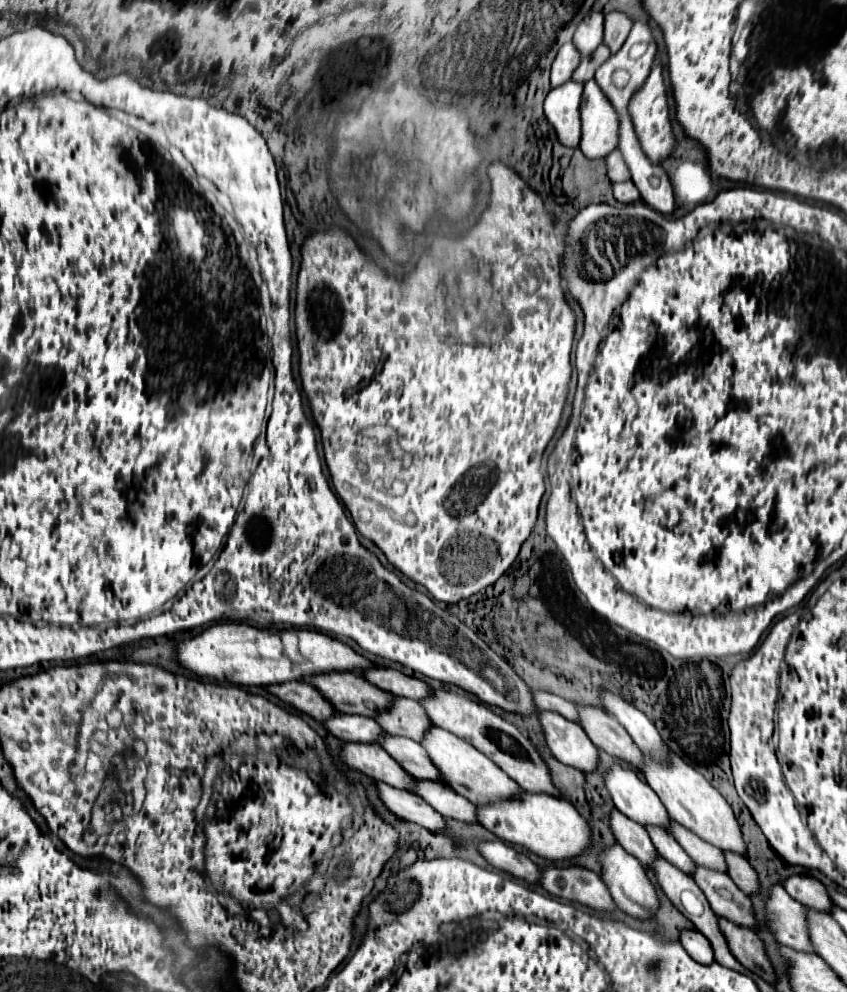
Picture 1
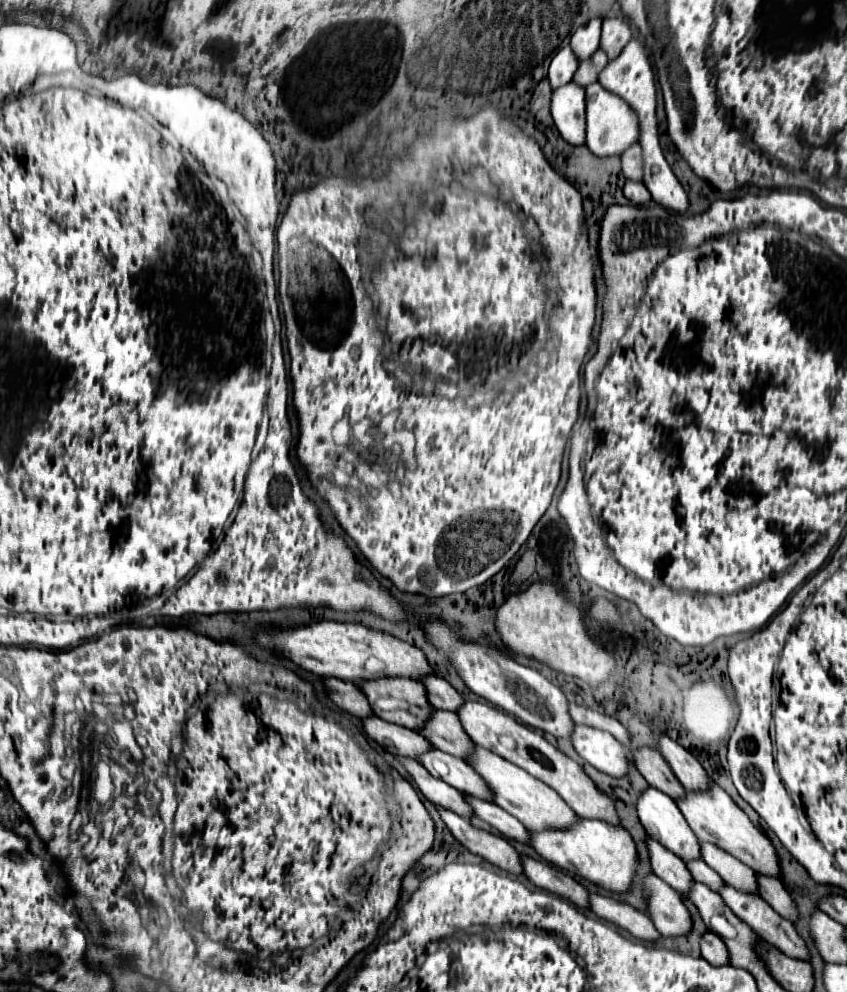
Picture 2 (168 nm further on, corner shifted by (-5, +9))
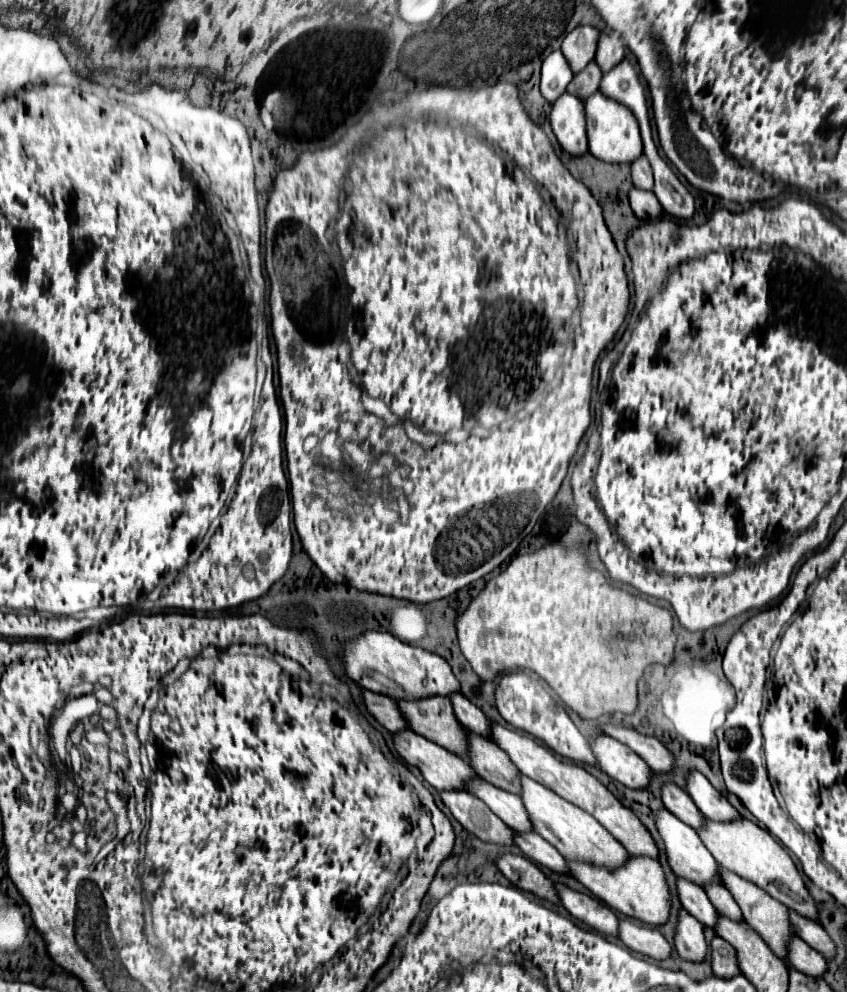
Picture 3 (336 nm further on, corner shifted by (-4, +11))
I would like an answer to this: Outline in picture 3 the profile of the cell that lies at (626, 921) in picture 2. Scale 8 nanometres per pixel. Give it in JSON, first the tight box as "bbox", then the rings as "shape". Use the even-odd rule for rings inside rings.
{"bbox":[619,918,671,960],"shape":[[[621,918],[619,938],[629,950],[649,956],[653,960],[665,960],[671,956],[671,944],[653,926],[637,924],[629,918]]]}

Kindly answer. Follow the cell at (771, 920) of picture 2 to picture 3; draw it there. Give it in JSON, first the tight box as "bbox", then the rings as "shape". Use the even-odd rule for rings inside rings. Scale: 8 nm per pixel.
{"bbox":[789,938,827,976],"shape":[[[801,938],[791,940],[789,948],[789,962],[795,970],[807,974],[807,976],[823,976],[827,970],[827,960],[815,952],[811,946],[807,946]]]}

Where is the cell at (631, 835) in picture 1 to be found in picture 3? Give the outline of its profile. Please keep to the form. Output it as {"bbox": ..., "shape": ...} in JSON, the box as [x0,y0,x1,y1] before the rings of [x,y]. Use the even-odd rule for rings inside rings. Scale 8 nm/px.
{"bbox":[677,878,719,930],"shape":[[[677,878],[677,890],[679,890],[679,900],[681,900],[683,908],[687,912],[691,912],[691,916],[695,916],[701,924],[715,930],[715,920],[719,918],[719,914],[717,914],[715,906],[707,900],[705,890],[683,878]]]}

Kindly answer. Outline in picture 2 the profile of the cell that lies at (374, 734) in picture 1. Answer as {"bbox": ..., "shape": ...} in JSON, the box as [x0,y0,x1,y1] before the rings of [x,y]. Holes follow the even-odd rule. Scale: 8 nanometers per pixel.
{"bbox":[362,716,432,758],"shape":[[[378,716],[362,718],[362,726],[364,726],[364,732],[372,740],[376,740],[384,750],[388,750],[390,754],[418,758],[422,752],[432,748],[428,744],[428,740],[420,738],[420,734],[416,734],[414,730],[408,730],[404,726],[396,726],[396,724],[384,722]]]}

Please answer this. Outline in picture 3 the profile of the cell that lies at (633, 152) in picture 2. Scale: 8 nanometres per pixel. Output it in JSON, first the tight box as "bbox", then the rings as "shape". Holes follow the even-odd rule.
{"bbox":[631,156,653,190],"shape":[[[645,156],[637,158],[631,164],[631,174],[633,174],[633,184],[639,190],[653,190],[653,172],[649,166],[649,160]]]}

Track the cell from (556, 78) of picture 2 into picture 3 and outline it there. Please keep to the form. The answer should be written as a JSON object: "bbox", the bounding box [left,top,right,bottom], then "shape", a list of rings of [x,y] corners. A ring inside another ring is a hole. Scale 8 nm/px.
{"bbox":[541,50,573,104],"shape":[[[561,50],[551,52],[541,68],[541,94],[543,98],[553,104],[567,88],[567,84],[571,82],[573,72],[565,60],[565,56],[561,54]]]}

